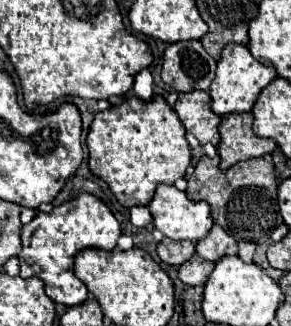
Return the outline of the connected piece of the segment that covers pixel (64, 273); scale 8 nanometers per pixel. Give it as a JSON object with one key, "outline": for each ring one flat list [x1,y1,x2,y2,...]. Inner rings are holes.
{"outline":[[80,194,74,200,68,200,60,206,54,206,50,214,38,212,38,216,22,226,22,250,20,258,20,276,32,278,38,276,44,280,46,294,64,306,78,306,86,300,86,286,74,276,74,256,84,248,114,250,120,238,120,226,112,212,102,200,92,194]]}

